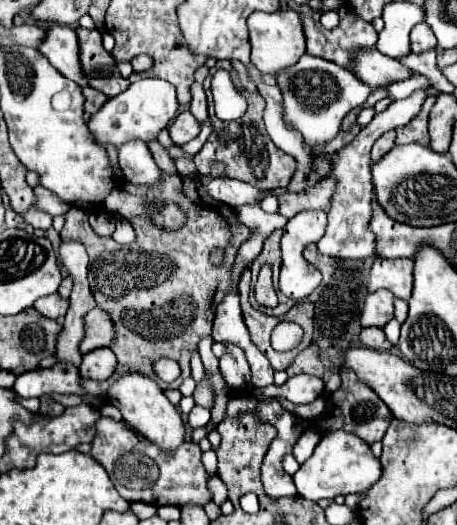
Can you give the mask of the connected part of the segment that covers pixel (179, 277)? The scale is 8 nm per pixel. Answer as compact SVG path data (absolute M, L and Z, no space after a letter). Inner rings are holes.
M163 172L159 186L134 185L125 182L123 189L135 195L175 200L187 212L187 224L179 232L167 232L167 230L161 230L161 228L155 228L153 224L149 224L149 218L143 218L143 216L130 218L128 221L136 231L137 238L133 244L123 246L123 244L117 244L113 238L95 236L87 224L87 214L79 212L81 208L71 206L65 212L65 226L61 230L61 240L77 240L77 242L85 244L87 254L89 254L89 284L91 284L93 296L97 300L97 306L111 314L111 320L115 322L115 330L117 330L115 344L113 344L117 360L119 360L115 376L111 376L111 380L105 380L105 382L87 382L85 378L81 380L83 392L97 394L97 396L105 396L107 388L119 376L129 374L129 372L141 372L141 374L157 380L157 376L153 372L153 362L159 358L173 358L181 366L181 376L173 384L161 382L161 388L179 388L179 384L185 378L189 378L191 354L197 350L197 344L203 336L211 336L211 326L213 326L217 304L221 304L221 300L229 292L237 290L237 288L233 288L233 282L231 282L231 270L237 260L237 252L239 252L241 244L253 236L253 232L243 222L239 222L233 208L227 208L227 204L223 204L221 200L215 200L207 192L205 180L199 172L195 172L193 176L179 176L177 172L175 174ZM217 246L223 248L223 252L225 252L225 262L221 266L213 266L209 262L209 254Z

